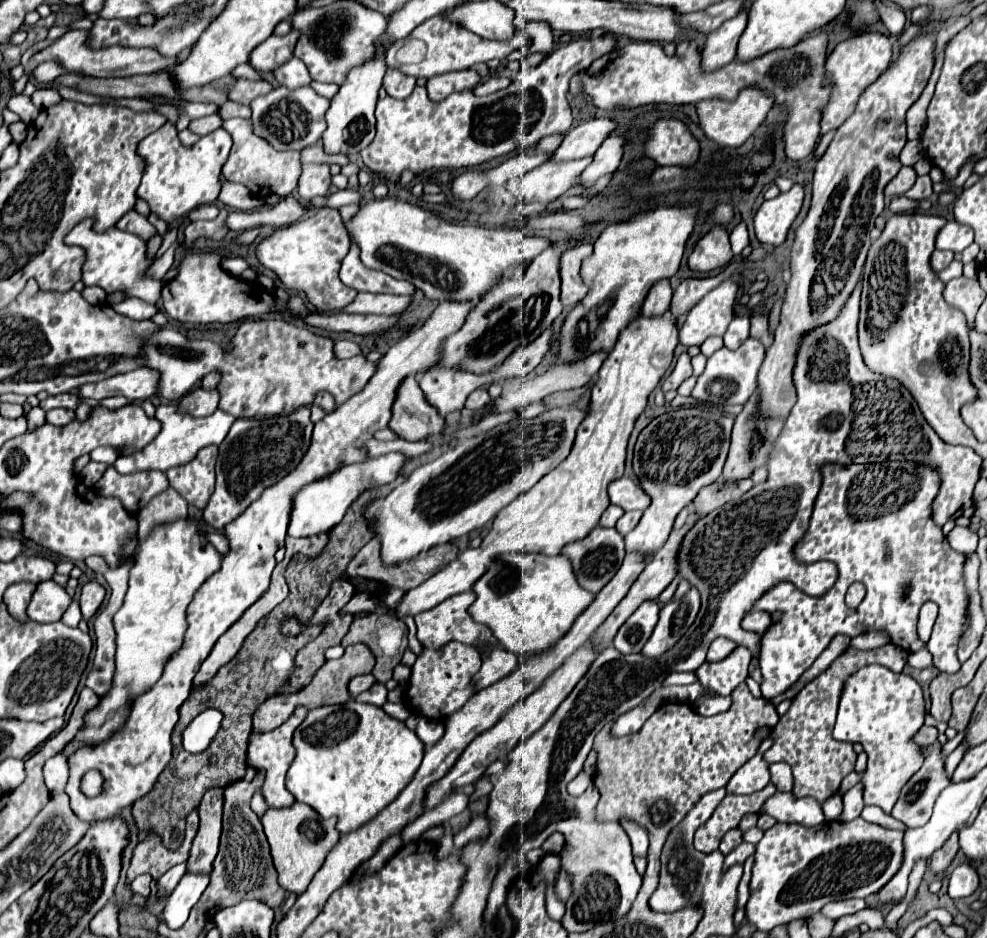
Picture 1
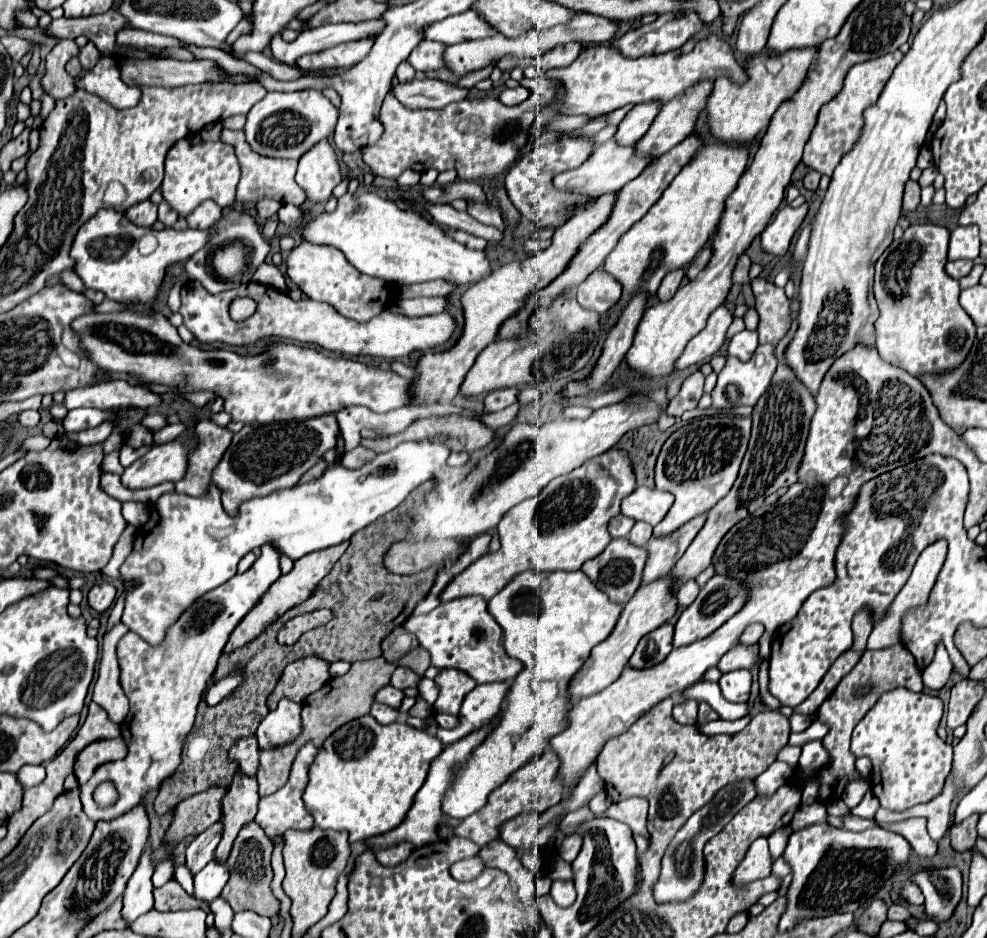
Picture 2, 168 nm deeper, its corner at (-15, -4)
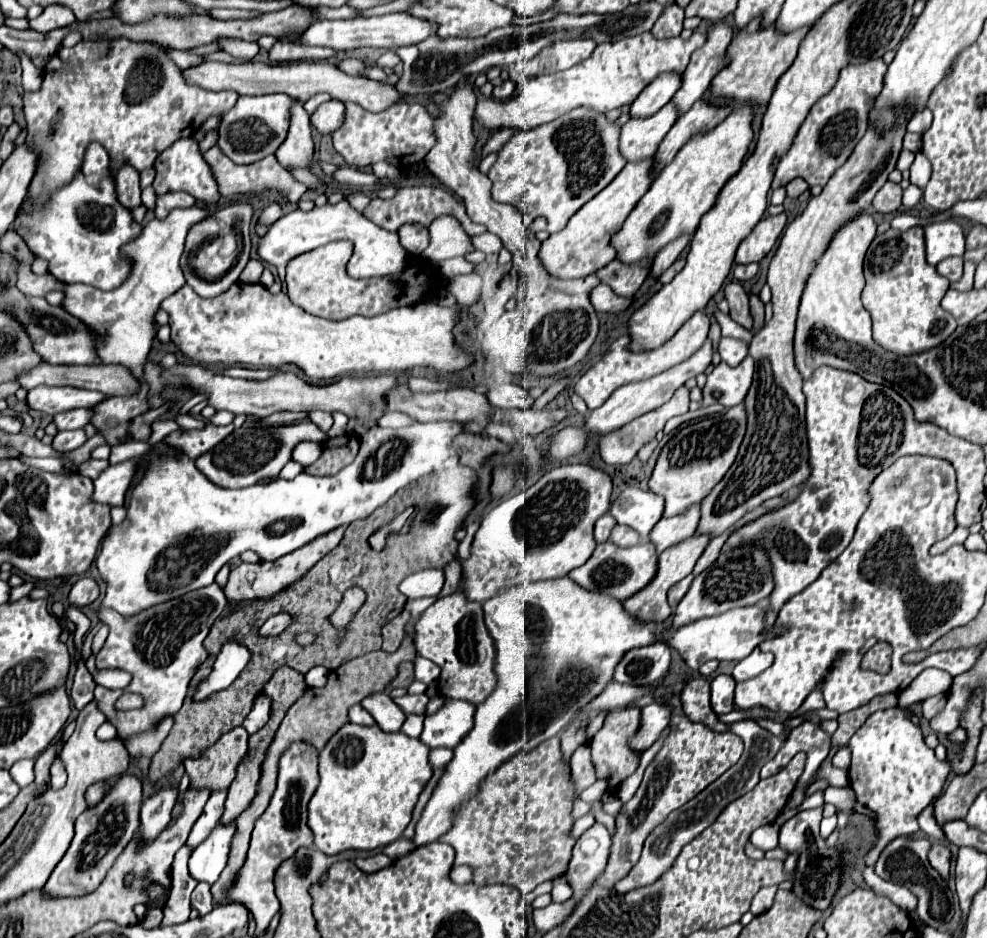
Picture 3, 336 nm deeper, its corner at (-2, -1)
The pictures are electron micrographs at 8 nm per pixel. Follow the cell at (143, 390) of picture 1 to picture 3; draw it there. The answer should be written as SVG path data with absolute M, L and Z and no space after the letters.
M40 385L40 387L34 387L28 391L26 403L28 403L28 409L56 415L62 411L96 405L98 401L102 401L102 397L106 397L106 395L102 395L98 391L86 391L86 389L76 389L76 387Z

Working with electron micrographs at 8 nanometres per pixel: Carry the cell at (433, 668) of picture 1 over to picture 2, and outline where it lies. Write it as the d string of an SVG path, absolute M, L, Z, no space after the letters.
M443 668L437 674L435 684L439 688L439 698L433 704L433 710L453 716L459 714L463 698L477 686L477 682L471 680L467 672L459 672L457 668Z

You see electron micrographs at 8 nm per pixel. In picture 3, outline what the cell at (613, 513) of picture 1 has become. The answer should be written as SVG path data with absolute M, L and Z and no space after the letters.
M610 513L602 515L602 517L596 521L596 525L594 525L594 539L596 539L596 543L608 541L610 531L612 531L614 525L616 525L616 521L614 521L614 517L612 517Z

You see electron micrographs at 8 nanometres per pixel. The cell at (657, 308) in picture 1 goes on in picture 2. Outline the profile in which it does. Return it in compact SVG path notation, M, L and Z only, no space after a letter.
M683 270L669 272L669 274L663 278L663 282L661 282L659 290L657 290L657 298L659 298L661 302L667 302L667 300L671 300L671 298L675 296L675 292L679 290L683 276L685 276L685 272L683 272Z

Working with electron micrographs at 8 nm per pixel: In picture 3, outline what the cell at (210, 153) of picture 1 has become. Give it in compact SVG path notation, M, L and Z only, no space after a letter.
M192 137L178 139L172 147L162 151L158 161L154 163L154 169L156 169L156 179L154 179L152 187L154 187L156 195L168 193L168 191L186 191L196 201L202 201L202 203L208 203L208 205L214 205L220 197L218 187L214 185L214 177L210 177L210 167L206 165L202 153L198 151L196 139L192 139Z

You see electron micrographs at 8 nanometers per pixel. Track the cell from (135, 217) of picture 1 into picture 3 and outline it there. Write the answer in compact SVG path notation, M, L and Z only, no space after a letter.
M122 163L120 169L116 171L116 191L118 191L118 201L126 207L126 209L134 209L138 207L140 201L140 173L128 165Z

